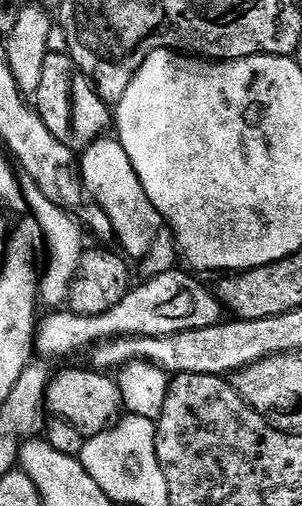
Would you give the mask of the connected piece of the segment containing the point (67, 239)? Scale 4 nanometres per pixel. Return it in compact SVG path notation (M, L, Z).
M19 173L19 186L30 216L36 219L40 227L38 232L38 300L41 305L49 304L47 307L52 310L59 309L68 299L68 286L76 267L80 261L80 255L86 251L86 244L80 241L80 228L71 220L69 213L60 208L39 189L38 184L30 174Z

